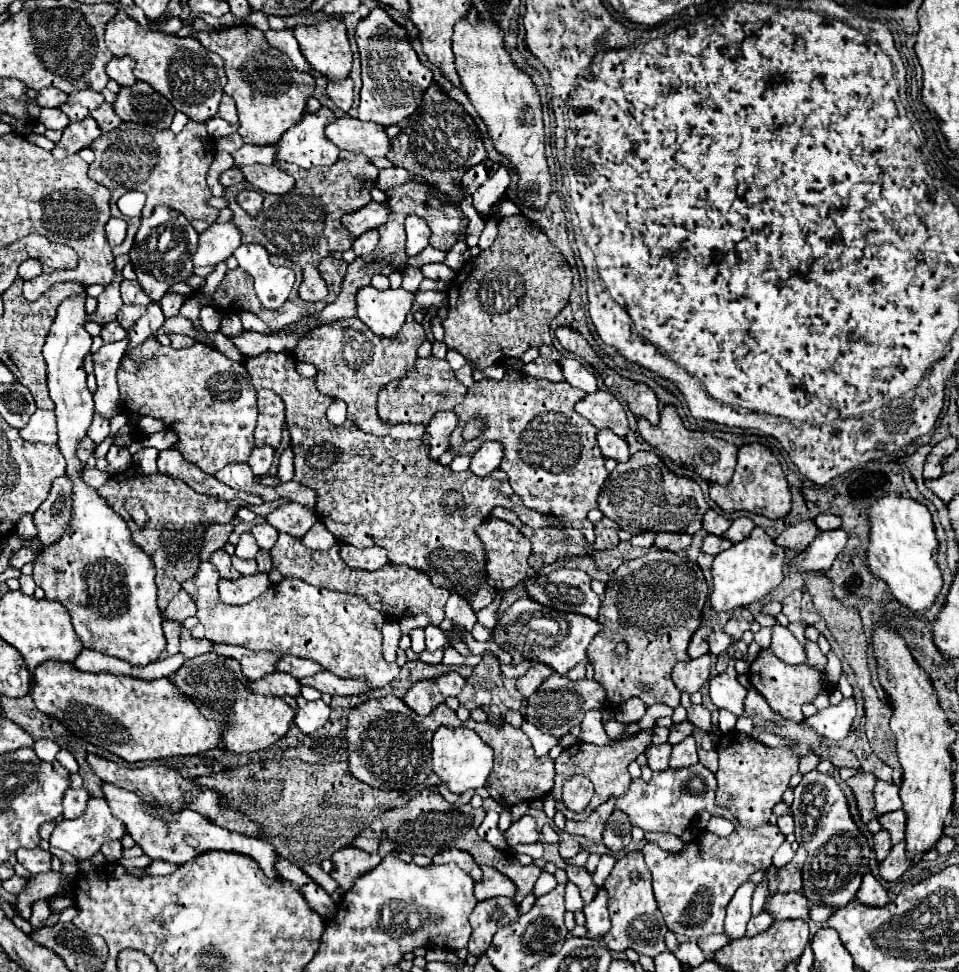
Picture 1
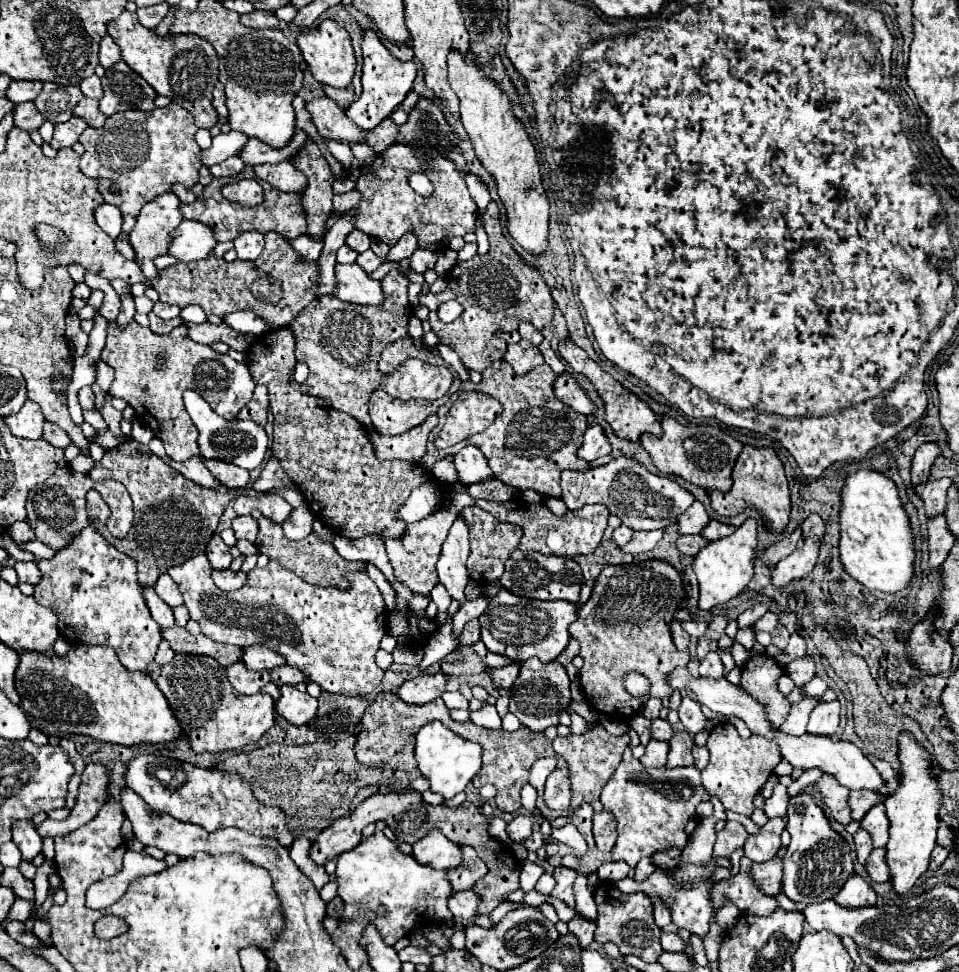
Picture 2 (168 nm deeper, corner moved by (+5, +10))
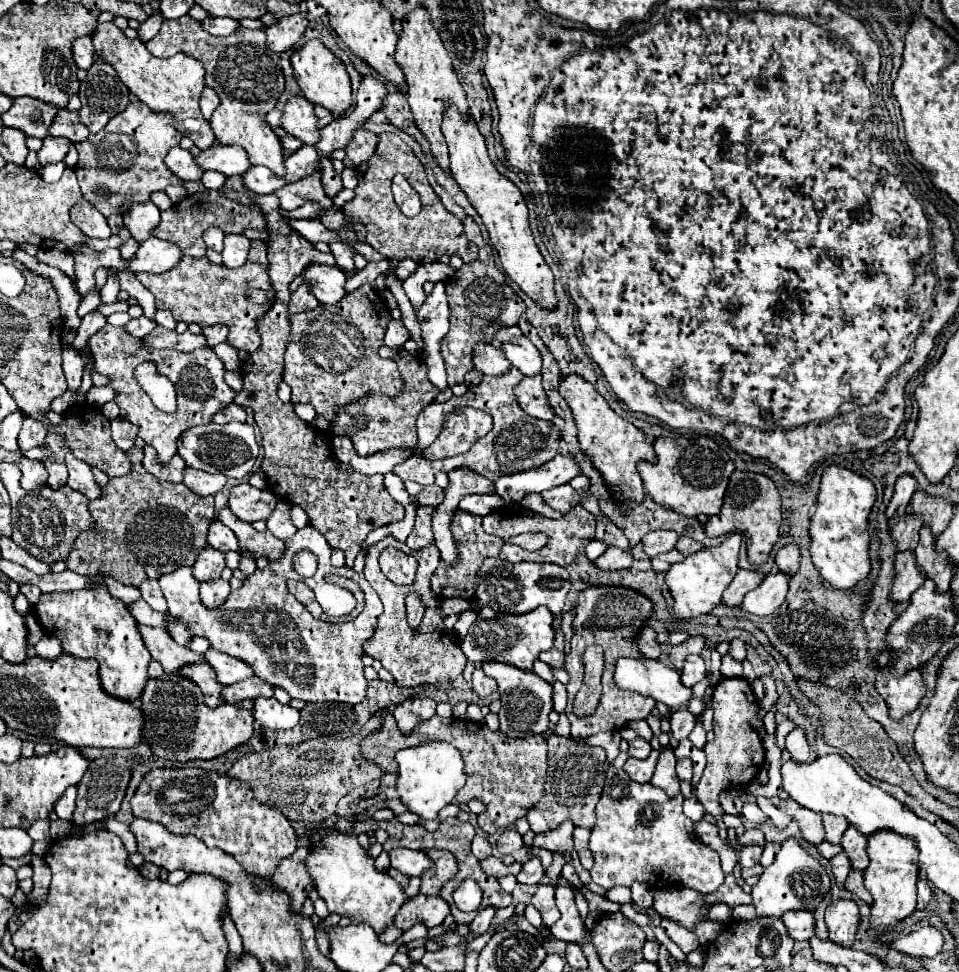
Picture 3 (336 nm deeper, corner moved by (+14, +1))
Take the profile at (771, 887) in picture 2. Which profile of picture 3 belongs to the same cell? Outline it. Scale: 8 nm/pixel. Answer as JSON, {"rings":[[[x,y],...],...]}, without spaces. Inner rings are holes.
{"rings":[[[727,874],[727,876],[725,876],[725,882],[721,884],[721,888],[717,888],[717,892],[711,892],[711,894],[705,894],[705,896],[703,896],[703,904],[705,904],[705,906],[727,904],[727,906],[735,908],[735,906],[739,906],[739,904],[749,904],[749,900],[751,900],[751,896],[745,894],[745,892],[737,886],[733,874]]]}

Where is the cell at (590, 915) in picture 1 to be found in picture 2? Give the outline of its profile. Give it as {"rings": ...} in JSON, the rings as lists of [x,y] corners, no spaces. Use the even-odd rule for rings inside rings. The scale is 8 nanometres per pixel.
{"rings":[[[576,913],[574,919],[568,921],[568,929],[570,929],[570,933],[574,933],[580,939],[582,947],[586,949],[592,943],[592,939],[594,939],[596,921],[590,921],[590,919],[586,919],[586,917],[582,917],[582,915]]]}

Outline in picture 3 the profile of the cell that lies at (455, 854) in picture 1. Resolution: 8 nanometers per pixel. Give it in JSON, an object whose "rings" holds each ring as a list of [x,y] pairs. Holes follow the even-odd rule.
{"rings":[[[407,848],[391,850],[389,860],[391,860],[391,868],[407,876],[421,876],[421,872],[433,866],[431,860],[421,850],[407,850]]]}

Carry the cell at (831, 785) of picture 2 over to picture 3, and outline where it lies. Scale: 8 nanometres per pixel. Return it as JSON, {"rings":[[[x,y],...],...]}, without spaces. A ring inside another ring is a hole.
{"rings":[[[795,800],[781,802],[779,810],[787,812],[793,820],[797,820],[803,840],[807,840],[809,844],[821,842],[821,814],[819,812],[809,812],[807,808],[801,808]]]}

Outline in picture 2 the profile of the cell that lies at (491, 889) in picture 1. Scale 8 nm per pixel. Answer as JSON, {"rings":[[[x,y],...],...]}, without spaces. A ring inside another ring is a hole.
{"rings":[[[460,847],[462,849],[462,867],[450,869],[450,881],[454,883],[454,891],[466,891],[476,885],[478,879],[482,879],[488,873],[486,863],[476,855],[472,847]]]}

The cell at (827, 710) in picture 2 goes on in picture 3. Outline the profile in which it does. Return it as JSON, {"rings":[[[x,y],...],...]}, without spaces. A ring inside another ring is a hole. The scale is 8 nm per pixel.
{"rings":[[[791,730],[785,738],[785,748],[791,756],[793,762],[797,764],[803,764],[803,762],[811,762],[813,760],[813,752],[811,752],[811,746],[809,746],[809,740],[805,736],[803,730]]]}

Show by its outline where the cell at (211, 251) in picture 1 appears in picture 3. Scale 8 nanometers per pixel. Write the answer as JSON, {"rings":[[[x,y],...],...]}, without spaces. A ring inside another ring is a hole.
{"rings":[[[149,238],[139,244],[139,250],[135,258],[127,264],[127,270],[133,274],[139,272],[151,272],[151,274],[161,274],[173,268],[181,260],[181,250],[165,240],[155,240]]]}

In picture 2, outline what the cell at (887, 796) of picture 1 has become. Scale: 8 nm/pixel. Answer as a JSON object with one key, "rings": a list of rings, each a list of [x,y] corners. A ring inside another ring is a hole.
{"rings":[[[858,789],[850,793],[850,809],[852,809],[852,819],[860,821],[870,807],[882,803],[884,795],[878,791],[868,791],[868,789]]]}

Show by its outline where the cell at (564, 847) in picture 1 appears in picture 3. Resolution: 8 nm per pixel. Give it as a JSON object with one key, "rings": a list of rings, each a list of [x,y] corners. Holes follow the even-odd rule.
{"rings":[[[533,858],[533,860],[529,860],[527,864],[523,864],[523,868],[521,868],[521,872],[517,874],[517,882],[519,884],[539,884],[541,882],[541,878],[543,878],[543,866],[541,866],[541,862],[539,862],[539,858]]]}

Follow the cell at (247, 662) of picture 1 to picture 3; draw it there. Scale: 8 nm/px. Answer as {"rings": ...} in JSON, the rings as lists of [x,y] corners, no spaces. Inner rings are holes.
{"rings":[[[139,624],[139,634],[151,654],[153,660],[157,660],[165,672],[173,672],[181,668],[181,664],[193,664],[193,662],[205,662],[201,654],[191,652],[189,648],[177,646],[171,636],[163,628],[151,628]]]}

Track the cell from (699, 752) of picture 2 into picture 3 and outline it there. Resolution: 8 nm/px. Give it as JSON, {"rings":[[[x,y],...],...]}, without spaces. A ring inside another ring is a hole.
{"rings":[[[679,758],[677,760],[677,776],[685,782],[691,782],[693,776],[693,768],[691,768],[691,760],[689,758]]]}

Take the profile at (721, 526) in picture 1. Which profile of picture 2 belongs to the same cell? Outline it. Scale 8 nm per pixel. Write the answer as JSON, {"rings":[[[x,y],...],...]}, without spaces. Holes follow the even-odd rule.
{"rings":[[[694,501],[690,505],[690,509],[678,519],[678,525],[680,525],[680,533],[686,535],[686,533],[700,533],[706,525],[710,523],[710,515],[706,513],[704,505],[700,501]]]}

